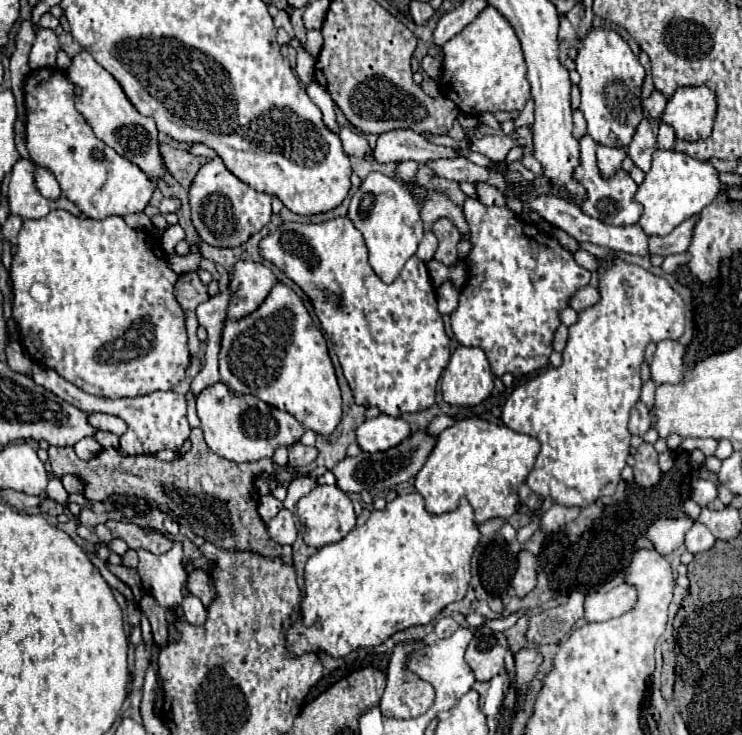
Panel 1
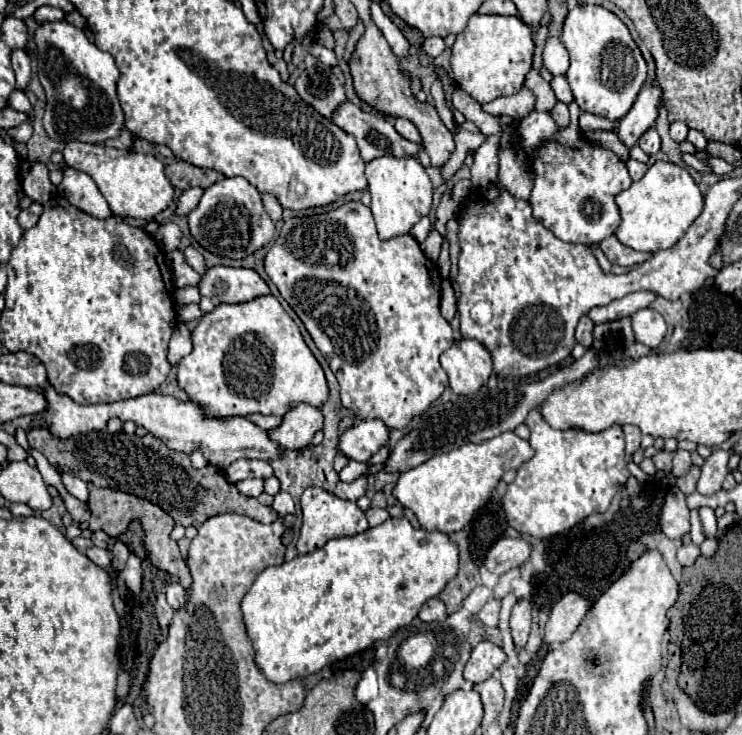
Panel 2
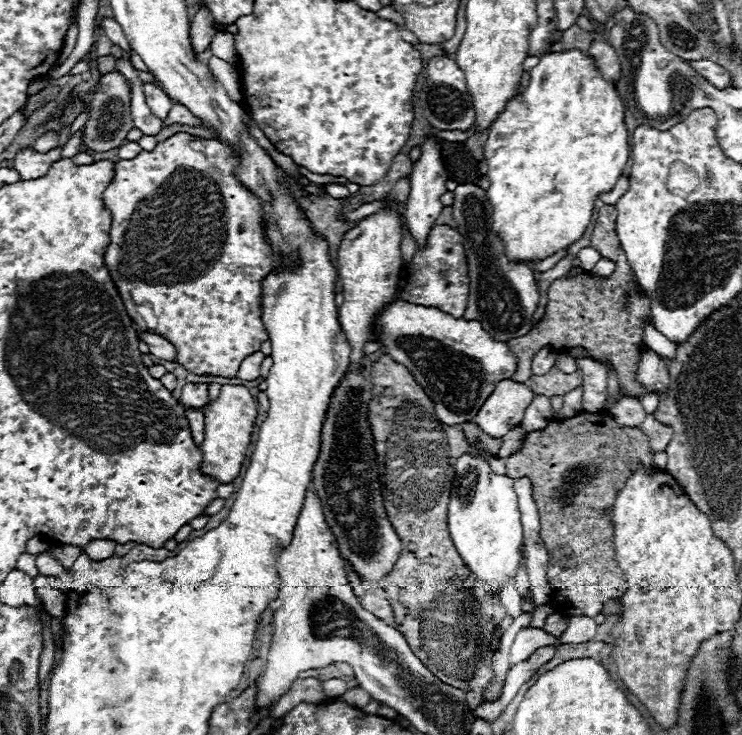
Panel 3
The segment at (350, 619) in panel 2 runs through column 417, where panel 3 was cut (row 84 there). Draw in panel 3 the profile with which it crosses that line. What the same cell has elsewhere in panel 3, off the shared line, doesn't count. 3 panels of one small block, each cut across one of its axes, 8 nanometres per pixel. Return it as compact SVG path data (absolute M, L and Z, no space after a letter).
M564 50L564 52L548 52L540 58L540 62L530 70L530 82L528 86L506 104L506 110L498 116L498 120L488 130L488 140L484 146L484 156L488 160L488 180L490 188L486 190L488 200L492 204L492 228L498 232L506 244L506 254L510 260L526 262L526 260L544 260L558 252L560 248L570 246L574 240L578 240L584 230L590 224L594 202L602 192L610 192L616 184L616 180L622 176L624 166L630 158L630 144L628 144L628 130L624 124L624 102L616 90L614 82L608 82L602 78L594 58L580 50Z

